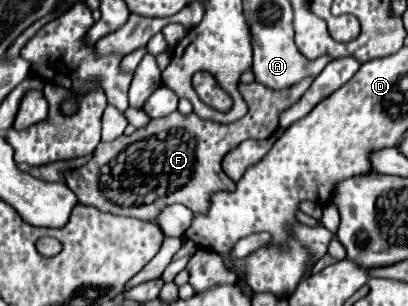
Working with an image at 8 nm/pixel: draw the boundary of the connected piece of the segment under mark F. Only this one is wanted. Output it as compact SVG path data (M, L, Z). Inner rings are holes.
M305 79L291 89L271 91L255 81L251 85L241 83L239 91L249 111L243 119L229 125L205 123L195 113L179 115L179 111L165 119L151 119L149 125L137 129L133 135L99 143L91 161L67 175L67 187L77 195L79 203L97 205L103 211L145 221L157 221L157 215L173 203L181 203L193 213L207 213L215 193L235 191L235 181L229 179L221 167L223 157L245 139L269 139L279 127L281 111L299 101L309 85L311 79ZM105 199L117 207L105 207Z

